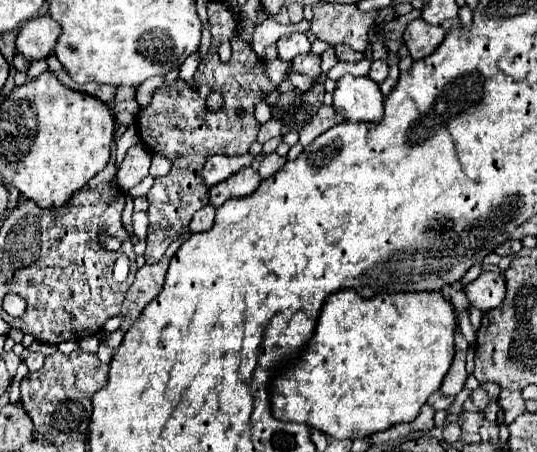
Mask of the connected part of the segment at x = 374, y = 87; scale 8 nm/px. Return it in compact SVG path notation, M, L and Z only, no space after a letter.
M345 74L337 80L337 88L333 94L335 110L351 122L377 122L381 120L383 96L379 84L369 80L369 76L357 78Z

